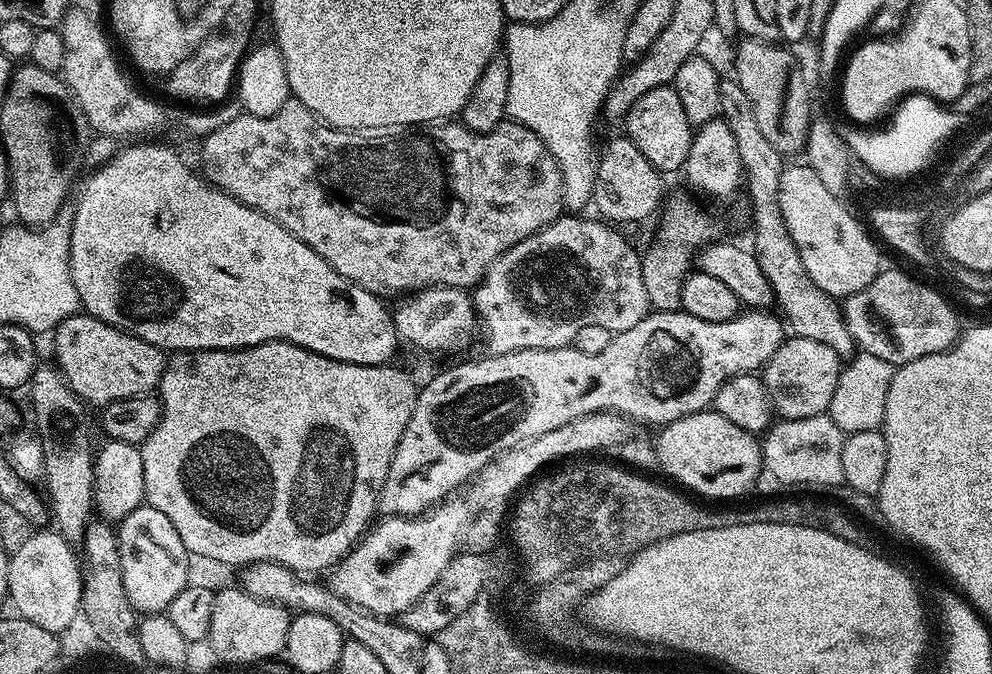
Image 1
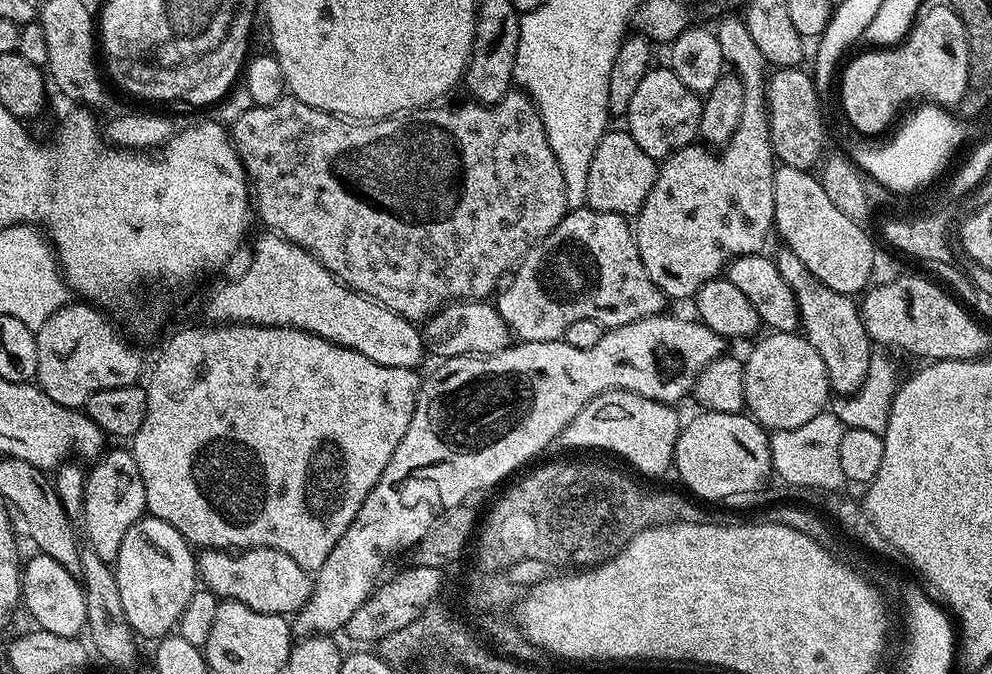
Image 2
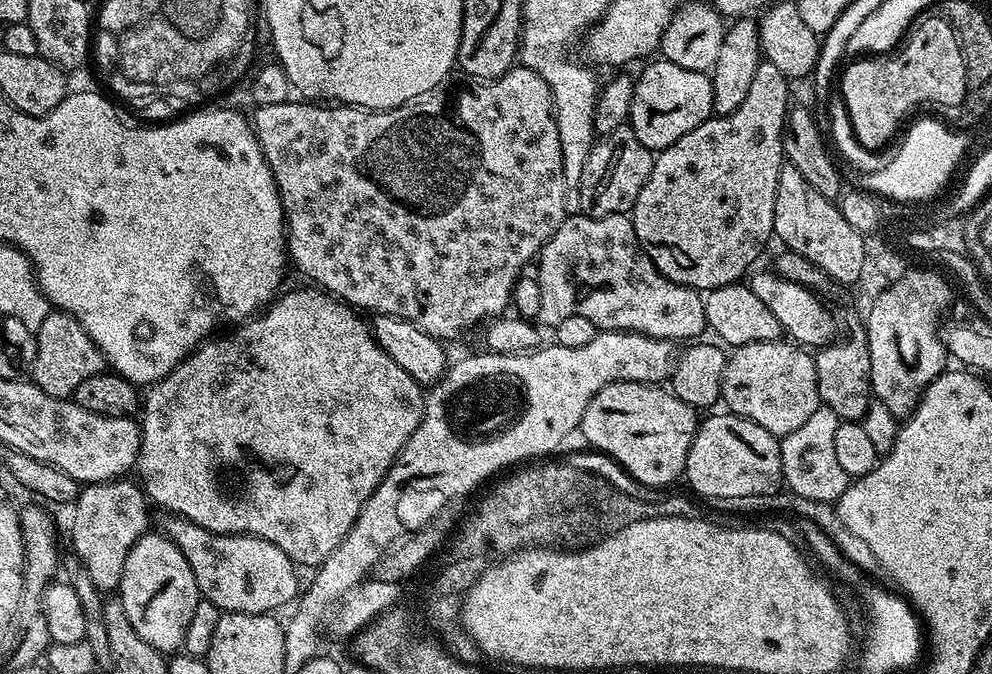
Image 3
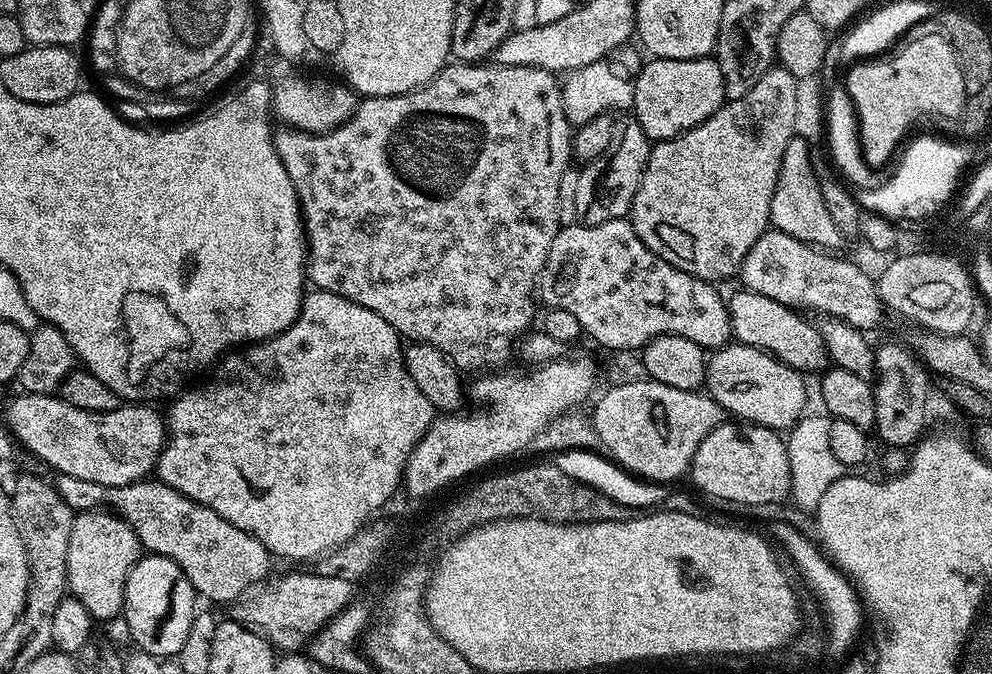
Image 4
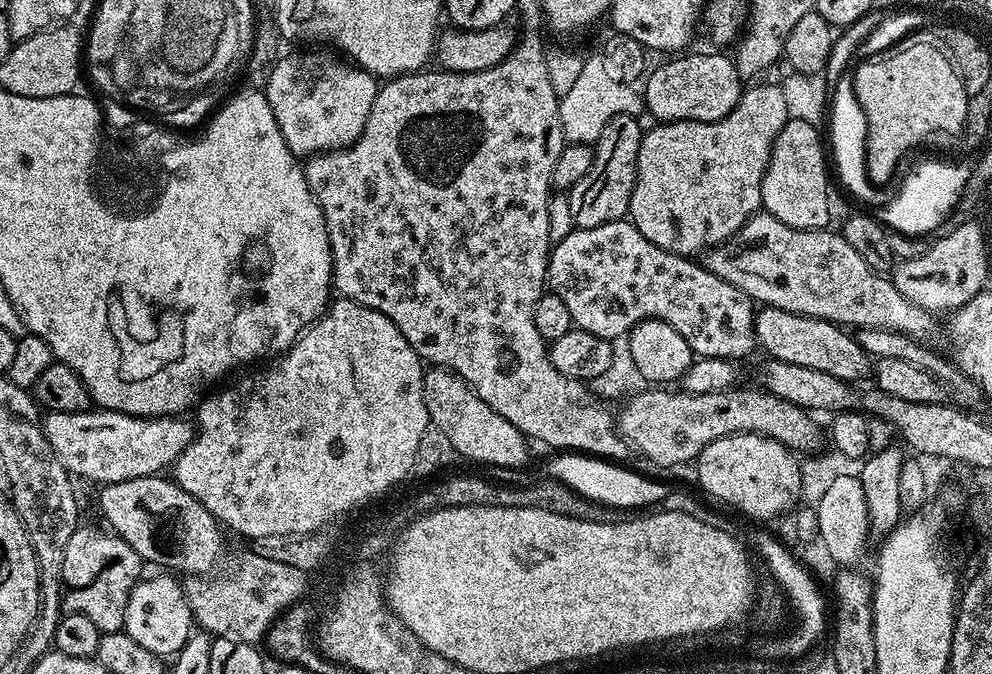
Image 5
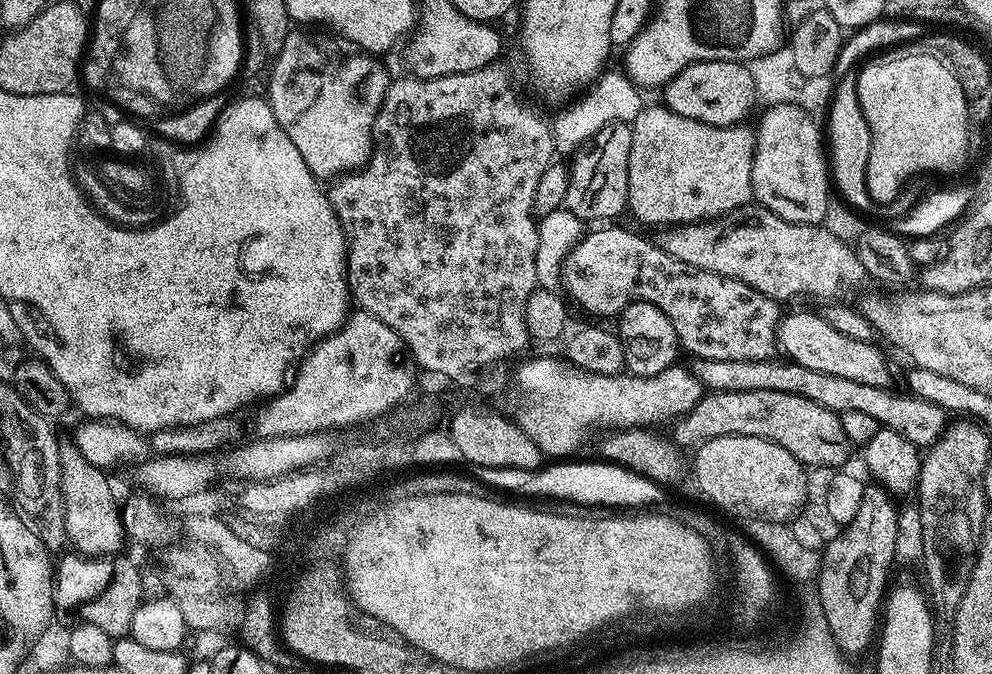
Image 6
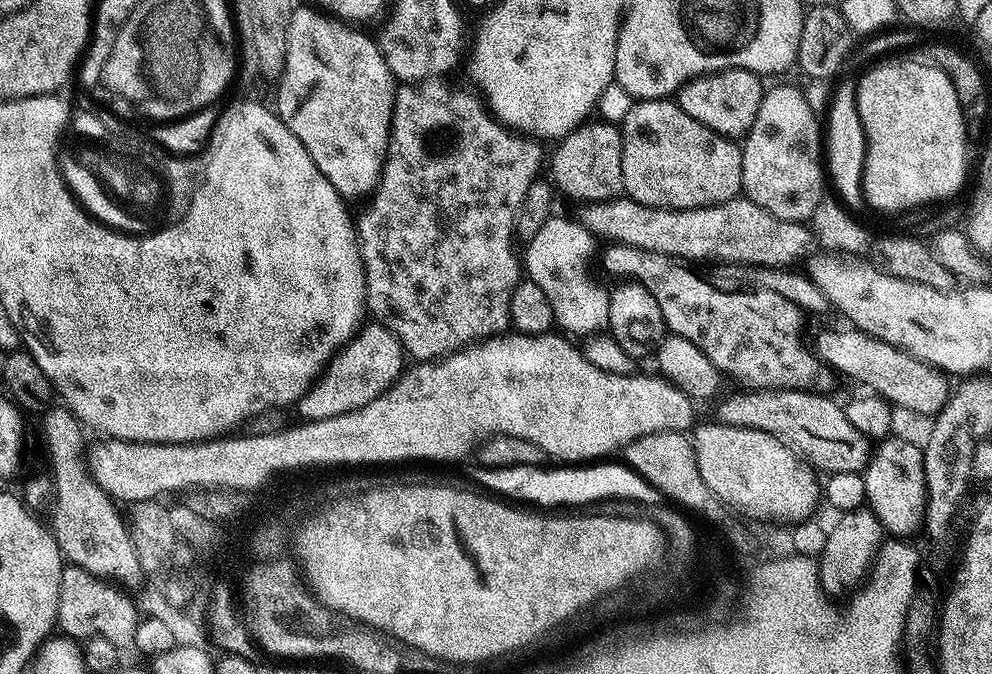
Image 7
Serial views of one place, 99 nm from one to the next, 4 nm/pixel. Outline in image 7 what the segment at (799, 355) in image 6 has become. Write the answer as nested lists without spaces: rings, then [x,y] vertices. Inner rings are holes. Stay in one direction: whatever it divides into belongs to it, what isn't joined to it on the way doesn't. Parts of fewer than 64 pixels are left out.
[[[847,331],[824,332],[814,343],[817,355],[825,365],[837,368],[842,375],[860,384],[869,384],[873,393],[883,396],[897,409],[905,408],[908,412],[917,412],[927,418],[935,417],[936,413],[944,409],[950,395],[950,384],[948,388],[949,377],[939,368],[865,332]]]

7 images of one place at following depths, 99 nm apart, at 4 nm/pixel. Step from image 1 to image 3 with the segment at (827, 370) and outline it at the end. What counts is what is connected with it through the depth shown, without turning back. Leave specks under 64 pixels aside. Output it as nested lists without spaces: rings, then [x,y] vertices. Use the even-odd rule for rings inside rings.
[[[781,338],[742,344],[733,352],[736,353],[728,356],[720,387],[720,400],[731,415],[746,418],[772,436],[783,438],[798,430],[814,410],[822,407],[816,361],[809,349]]]

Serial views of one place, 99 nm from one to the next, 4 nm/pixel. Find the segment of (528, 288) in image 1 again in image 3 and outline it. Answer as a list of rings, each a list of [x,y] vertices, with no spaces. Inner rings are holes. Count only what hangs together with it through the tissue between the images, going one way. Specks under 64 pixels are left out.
[[[619,212],[609,216],[565,215],[562,226],[540,249],[540,320],[541,325],[555,326],[562,318],[590,318],[597,330],[640,332],[659,340],[692,342],[706,332],[704,296],[666,278],[650,262],[634,234],[631,215]]]

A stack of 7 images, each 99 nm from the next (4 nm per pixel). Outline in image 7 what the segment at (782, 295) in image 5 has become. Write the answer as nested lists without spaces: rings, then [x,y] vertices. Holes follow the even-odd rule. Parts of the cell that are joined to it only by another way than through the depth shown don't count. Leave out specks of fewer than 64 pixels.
[[[613,198],[594,200],[581,208],[584,209],[578,213],[580,224],[601,241],[676,256],[689,262],[712,260],[726,264],[782,268],[795,265],[795,260],[809,251],[808,243],[812,244],[814,240],[801,221],[778,218],[770,214],[770,210],[762,210],[762,206],[747,198],[727,200],[705,208],[655,208],[642,206],[627,198]]]

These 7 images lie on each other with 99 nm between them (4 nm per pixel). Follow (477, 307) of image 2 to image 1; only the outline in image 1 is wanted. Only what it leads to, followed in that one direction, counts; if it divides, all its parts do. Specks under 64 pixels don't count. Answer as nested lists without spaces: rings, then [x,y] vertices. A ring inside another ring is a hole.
[[[439,284],[433,288],[421,288],[419,292],[404,294],[399,297],[396,308],[391,309],[392,321],[396,327],[396,335],[401,341],[413,344],[424,352],[460,352],[478,332],[476,307],[472,304],[471,295],[463,288],[451,288]]]

